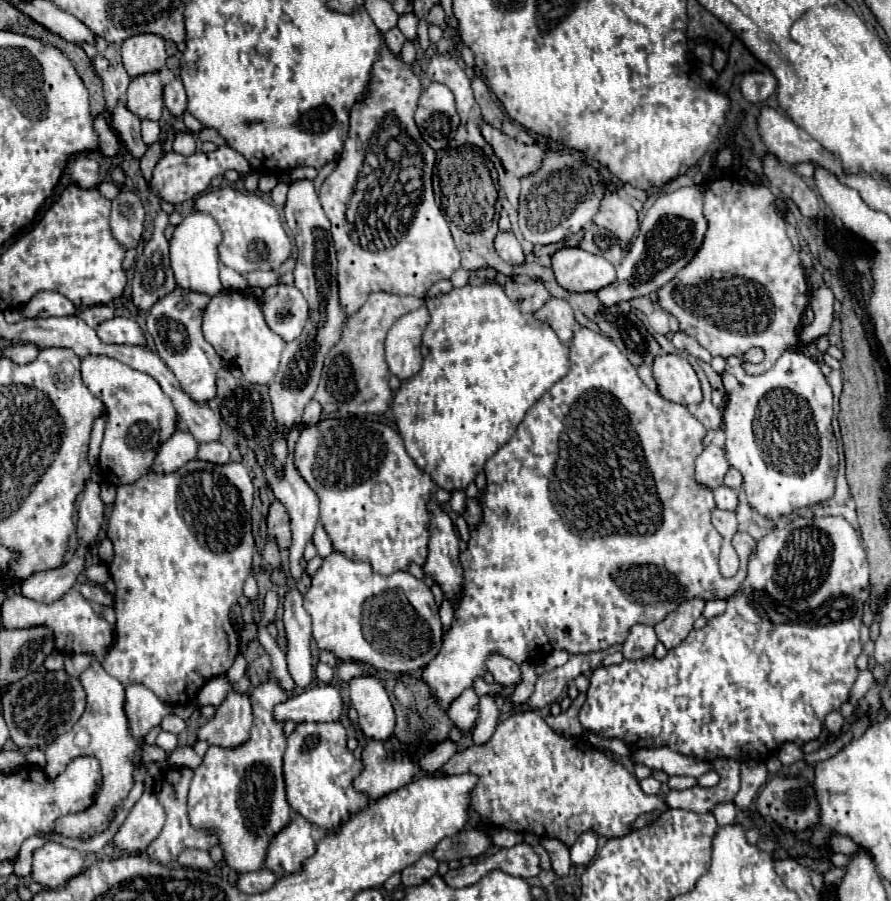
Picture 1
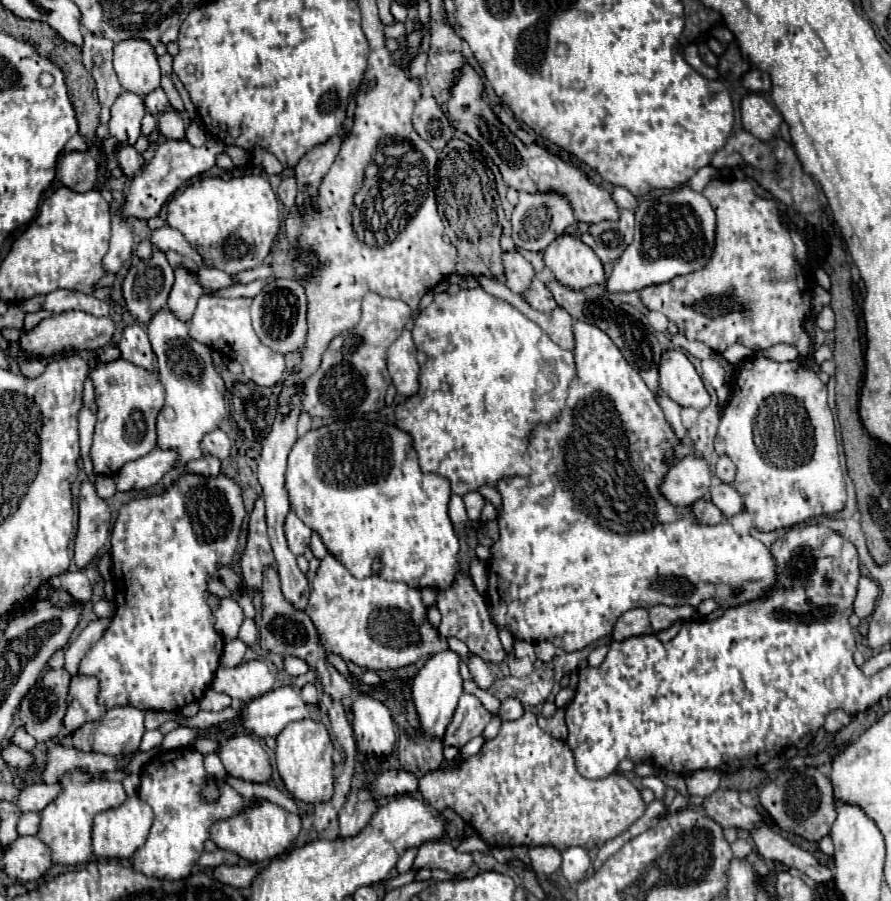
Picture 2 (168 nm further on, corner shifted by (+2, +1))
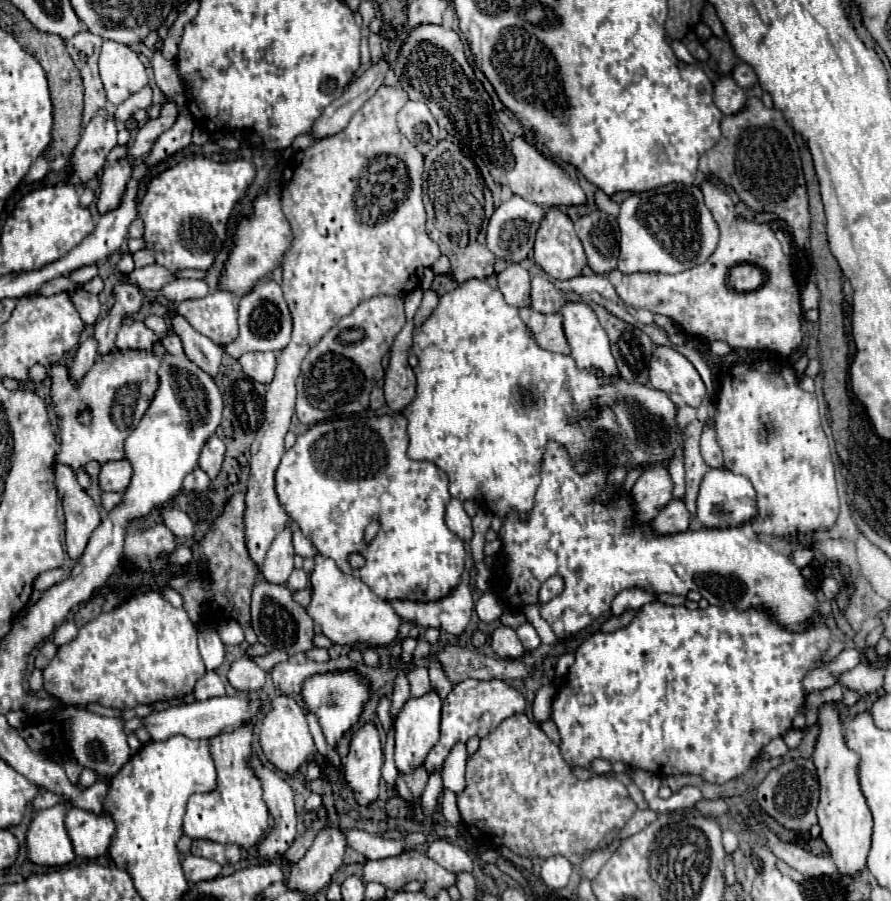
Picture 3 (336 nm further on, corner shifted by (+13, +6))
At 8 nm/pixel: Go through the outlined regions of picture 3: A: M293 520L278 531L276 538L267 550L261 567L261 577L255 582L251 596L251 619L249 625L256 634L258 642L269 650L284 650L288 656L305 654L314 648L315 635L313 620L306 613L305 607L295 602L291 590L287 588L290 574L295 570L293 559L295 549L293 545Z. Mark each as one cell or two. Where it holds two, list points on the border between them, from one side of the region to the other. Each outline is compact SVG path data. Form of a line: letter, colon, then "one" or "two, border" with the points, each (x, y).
A: two, border (261, 577), (263, 576), (270, 581), (286, 585)

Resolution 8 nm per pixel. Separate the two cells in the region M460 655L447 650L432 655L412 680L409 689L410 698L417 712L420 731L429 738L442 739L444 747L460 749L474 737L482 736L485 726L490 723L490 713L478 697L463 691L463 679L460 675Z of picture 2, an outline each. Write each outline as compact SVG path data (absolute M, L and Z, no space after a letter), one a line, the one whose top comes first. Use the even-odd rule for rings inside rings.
M452 650L436 653L418 670L412 680L412 686L409 689L410 698L417 712L420 731L429 738L442 739L446 733L446 727L457 710L458 701L464 692L464 680L459 671L462 661L460 655Z
M463 692L458 701L457 710L442 737L444 747L460 749L474 737L482 736L485 726L493 718L493 713L483 706L478 697Z

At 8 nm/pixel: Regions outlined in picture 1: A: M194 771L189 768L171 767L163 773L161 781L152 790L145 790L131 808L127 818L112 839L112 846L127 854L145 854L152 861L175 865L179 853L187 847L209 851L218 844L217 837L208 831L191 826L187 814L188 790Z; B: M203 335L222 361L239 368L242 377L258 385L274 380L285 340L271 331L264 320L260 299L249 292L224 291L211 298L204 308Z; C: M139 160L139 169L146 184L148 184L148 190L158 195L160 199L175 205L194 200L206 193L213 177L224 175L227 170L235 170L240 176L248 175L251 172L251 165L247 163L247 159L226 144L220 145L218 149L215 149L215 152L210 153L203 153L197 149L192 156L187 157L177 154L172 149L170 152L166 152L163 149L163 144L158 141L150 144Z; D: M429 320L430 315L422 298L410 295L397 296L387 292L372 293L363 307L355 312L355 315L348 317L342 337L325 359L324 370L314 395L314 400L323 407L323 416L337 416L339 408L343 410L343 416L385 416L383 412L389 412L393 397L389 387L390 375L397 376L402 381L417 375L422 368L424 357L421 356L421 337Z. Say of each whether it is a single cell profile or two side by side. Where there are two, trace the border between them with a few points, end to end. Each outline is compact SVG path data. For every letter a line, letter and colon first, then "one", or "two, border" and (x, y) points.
A: two, border (153, 788), (154, 794), (163, 806), (165, 821), (159, 833), (148, 844), (144, 852)
B: one
C: two, border (166, 152), (152, 169), (149, 185)
D: two, border (424, 305), (405, 313), (386, 334), (383, 342), (383, 355), (391, 374)

